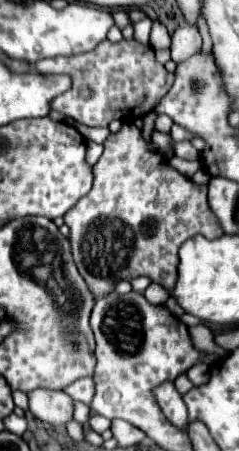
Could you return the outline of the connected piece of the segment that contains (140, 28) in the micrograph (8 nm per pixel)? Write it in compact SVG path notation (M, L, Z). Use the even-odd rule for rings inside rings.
M144 17L138 23L134 23L134 39L138 39L140 43L148 43L150 29L152 29L152 21L148 17Z

